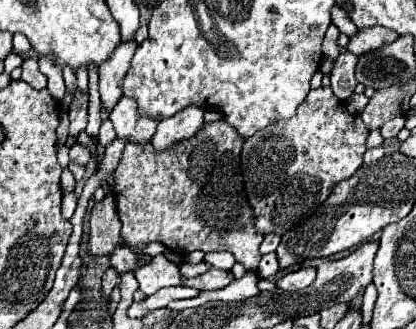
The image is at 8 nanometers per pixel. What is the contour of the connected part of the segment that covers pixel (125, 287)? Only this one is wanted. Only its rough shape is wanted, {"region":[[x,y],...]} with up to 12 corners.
{"region":[[122,274],[120,302],[116,308],[128,310],[132,294],[138,290],[134,274]]}

